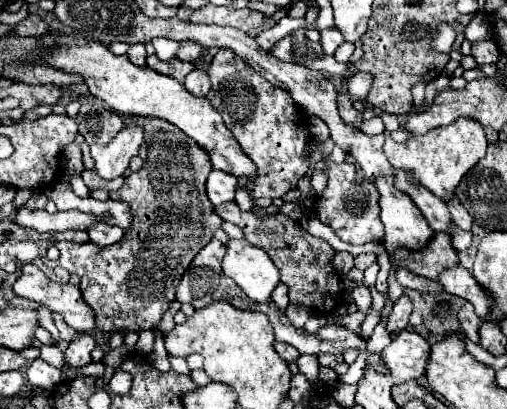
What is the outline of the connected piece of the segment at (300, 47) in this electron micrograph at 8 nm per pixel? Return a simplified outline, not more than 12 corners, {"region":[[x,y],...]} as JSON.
{"region":[[303,28],[281,38],[273,54],[283,62],[341,76],[337,64]]}

